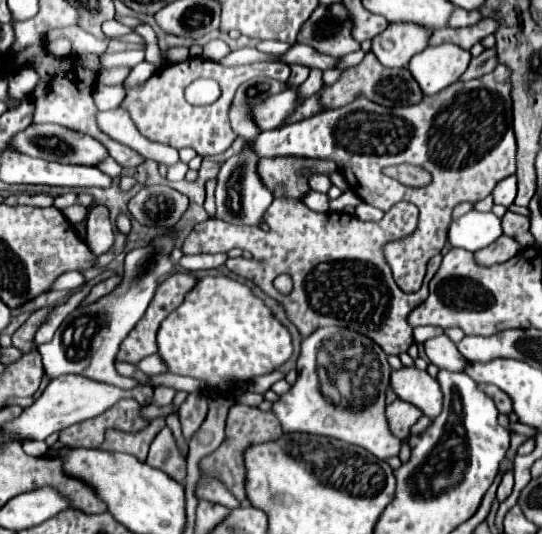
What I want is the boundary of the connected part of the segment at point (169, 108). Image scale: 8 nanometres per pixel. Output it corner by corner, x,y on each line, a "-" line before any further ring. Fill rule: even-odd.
195,57
183,63
169,63
161,67
145,83
137,87
125,87
125,99
121,101
119,107
129,111
133,123
137,125
141,135
145,135
147,139
163,143
163,145
171,145
175,149
191,147
197,151
197,155
211,157
211,155
219,155
225,149
229,149
233,141
237,139
237,135
231,129
229,115
227,115
229,105
233,101
237,87
259,75
287,83
289,67
285,63
251,63
251,65
239,65
239,67
221,67
213,61
-
199,77
211,77
221,85
221,97
215,103
195,107
185,101
185,95
183,95
185,87

